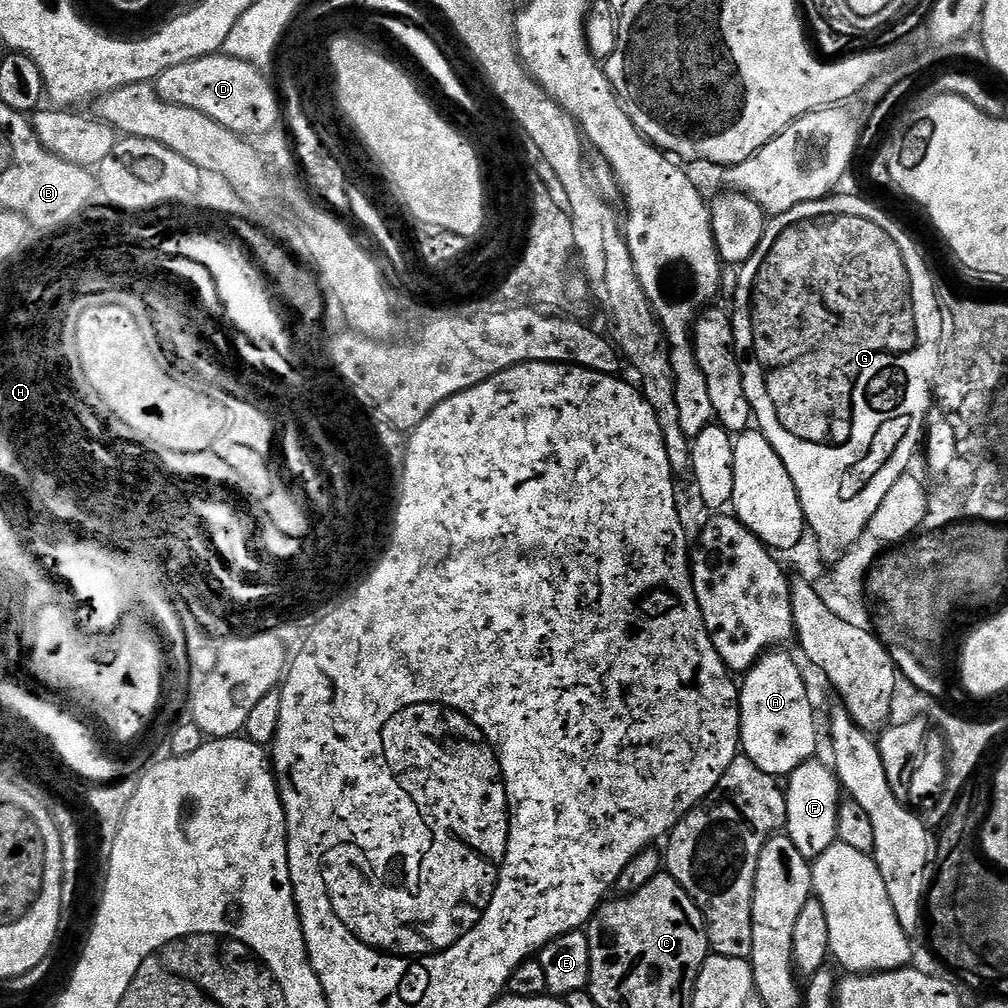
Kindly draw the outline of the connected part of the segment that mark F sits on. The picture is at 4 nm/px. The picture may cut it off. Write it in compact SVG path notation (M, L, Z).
M816 758L806 761L786 780L788 797L786 834L794 842L798 854L802 854L809 862L818 859L831 844L837 843L838 810L842 803L842 789L835 771L827 763L819 764L818 761Z

